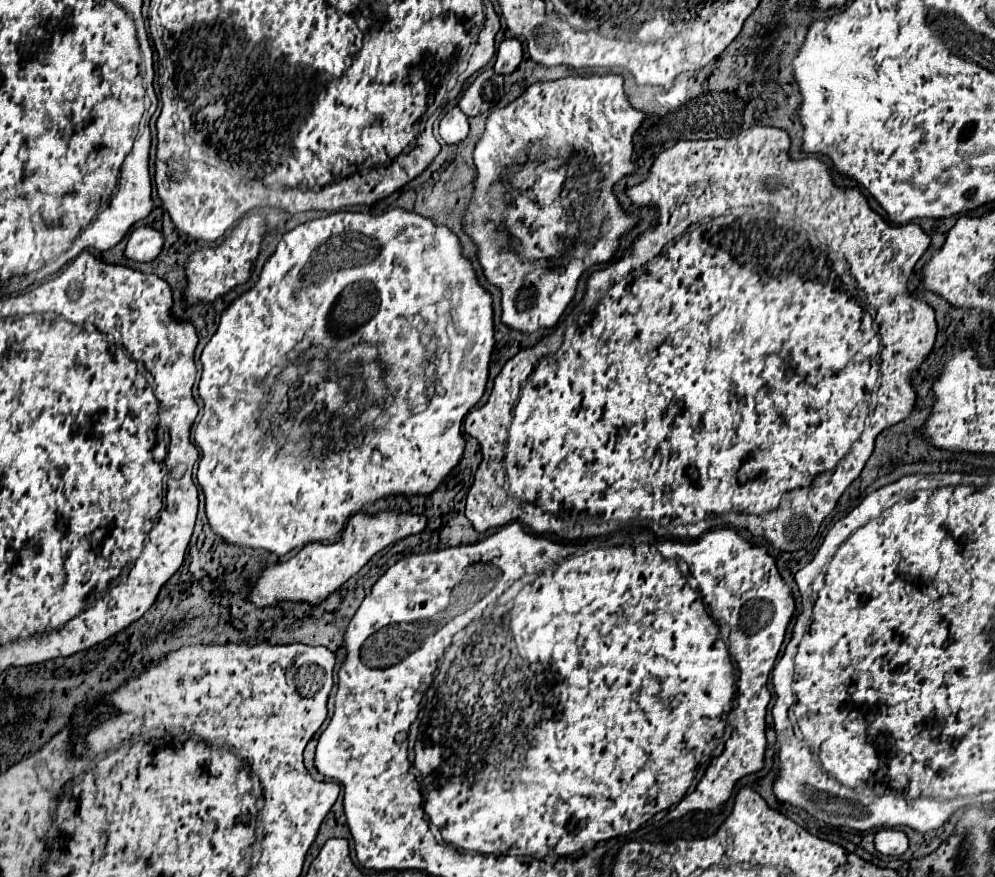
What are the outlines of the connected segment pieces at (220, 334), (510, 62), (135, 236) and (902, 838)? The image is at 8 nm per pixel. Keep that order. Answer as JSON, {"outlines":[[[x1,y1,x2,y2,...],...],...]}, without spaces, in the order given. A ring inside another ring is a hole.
{"outlines":[[[401,207,391,209,387,213,381,213,381,215,363,213,363,211,335,211,335,213,329,213,327,217,307,221,305,225,297,225,293,231,285,233,281,237,275,253,265,261,257,283,249,291,245,291,241,297,237,297,235,301,231,301,225,307,225,311,221,313,221,323,219,323,219,327,215,331,215,335,211,337,211,341,205,345,205,349,201,353,203,373,201,373,201,381,199,381,199,395,203,399,205,411,203,411,203,417,201,417,201,421,199,421,197,429,195,429,195,443,201,449,201,461,199,461,199,467,197,467,197,481,199,481,199,487,201,487,203,495,205,495,205,511,207,511,207,519,209,519,209,525,211,525,213,533,219,535,223,541,227,541,229,545,249,547,249,549,265,549,265,551,275,553,275,555,281,557,281,555,289,553,291,549,299,549,299,547,303,547,307,543,313,543,313,541,319,541,319,543,337,541,337,535,343,531,345,521,353,513,365,511,365,509,369,509,373,513,381,511,381,509,385,509,385,503,387,503,389,497,397,497,397,495,403,495,403,497,431,495,449,477,449,473,459,465,459,461,461,461,463,453,465,453,465,439,461,435,461,423,463,423,465,415,477,405,481,395,485,393,485,385,487,385,487,379,489,379,489,361,491,361,491,353,493,353,493,347,495,347,493,307,491,307,491,303,493,303,491,295,481,287,471,259,463,255,463,245,461,245,459,237,449,227,437,225,431,217,423,217,423,215,415,213,415,211,407,211,407,209,401,209],[439,299,449,299,451,301,451,313,453,313,453,319,455,319,457,327,455,327,455,333,451,335,451,369,448,369,449,373,445,377,439,379,445,393,429,397,431,391,425,389,425,381,427,381,425,367,429,367,429,363,431,363,431,353,423,345,425,321,419,314,420,312,426,312,426,307,421,307,437,304],[357,341,369,341,370,344,378,345,378,354,374,361,381,362,387,367,385,383,388,386,388,391,386,397,395,395,395,403,387,407,385,415,368,424,366,433,361,434,359,437,356,434,343,433,341,427,331,429,333,425,345,425,349,419,357,417,359,411,369,409,369,407,375,405,373,393,365,391,367,383,361,377,363,363,361,361,349,361,345,367,339,367,339,359,333,359,338,357,340,353,349,351],[310,346,321,346,323,351,313,347,313,351,317,351,317,353,311,357,309,353,304,353],[290,359,293,359,293,361,283,363,281,373,271,379,271,389,268,385,257,385,257,381,268,376,275,365,281,365,281,361],[399,405,411,405,403,413,401,419,399,419],[211,415,219,417,217,427,207,425],[301,441,309,443,308,448,303,452,294,451,294,445,301,443],[315,441,317,441,317,444,319,444,318,441,322,444,322,452,319,453,318,458,317,451,313,448]],[[505,39,497,49,495,71,501,75,511,75,523,61,523,45,519,39]],[[139,225,127,241,125,255,133,261,139,261,139,263,153,261,155,257,159,257,163,243,165,243,163,231,155,229,153,225]],[[883,829,875,835,875,847,883,855,903,855,909,849,909,839,899,829]]]}

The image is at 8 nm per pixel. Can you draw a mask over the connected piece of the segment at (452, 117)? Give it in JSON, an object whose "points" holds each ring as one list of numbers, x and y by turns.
{"points":[[453,107,439,123,439,135,443,137,443,141,447,145,455,145,459,141,463,141,469,135,469,119,467,115,459,109]]}

